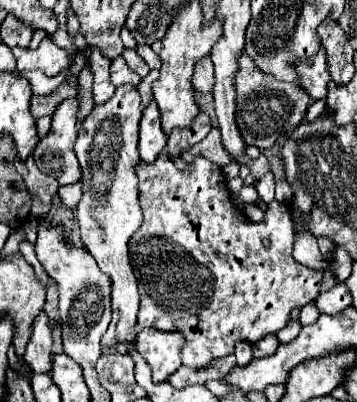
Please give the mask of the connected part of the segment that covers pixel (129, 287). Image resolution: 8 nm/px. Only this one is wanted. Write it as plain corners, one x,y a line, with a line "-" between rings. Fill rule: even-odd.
121,85
107,103
93,107
91,115
81,123
75,143
75,153
83,169
83,197
77,205
81,243
93,255
99,269
111,279
113,319
101,339
101,347
113,347
123,341
131,343
137,335
139,291
129,263
127,241
139,229
143,219
135,177
135,165
139,163
137,141
141,115
143,109
137,89
133,85

